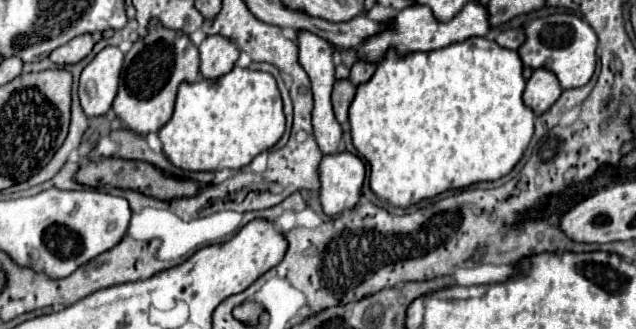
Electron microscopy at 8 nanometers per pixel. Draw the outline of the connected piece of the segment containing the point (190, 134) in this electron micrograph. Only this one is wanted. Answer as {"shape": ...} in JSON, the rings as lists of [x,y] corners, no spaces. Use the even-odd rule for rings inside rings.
{"shape":[[[234,67],[230,73],[218,79],[202,79],[196,83],[182,83],[176,97],[174,115],[158,131],[162,151],[168,161],[184,171],[220,171],[220,169],[242,169],[258,153],[272,149],[284,133],[284,111],[282,97],[276,81],[270,73]]]}

